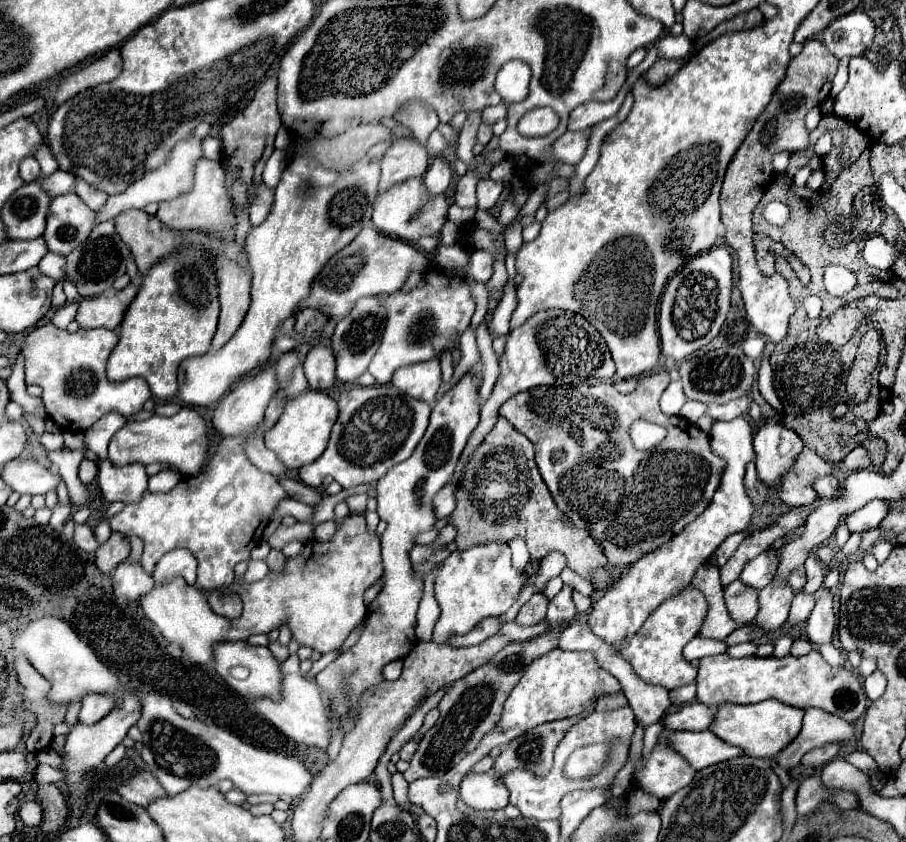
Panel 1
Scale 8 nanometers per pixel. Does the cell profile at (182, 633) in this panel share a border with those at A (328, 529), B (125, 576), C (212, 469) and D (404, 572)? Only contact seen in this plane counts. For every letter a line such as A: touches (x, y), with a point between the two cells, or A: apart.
A: touches (329, 539)
B: touches (148, 591)
C: touches (199, 589)
D: touches (381, 556)

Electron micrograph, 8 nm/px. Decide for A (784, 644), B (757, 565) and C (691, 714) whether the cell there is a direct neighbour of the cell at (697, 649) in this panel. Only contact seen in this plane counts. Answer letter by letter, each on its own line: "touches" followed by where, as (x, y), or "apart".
A: apart
B: apart
C: apart

